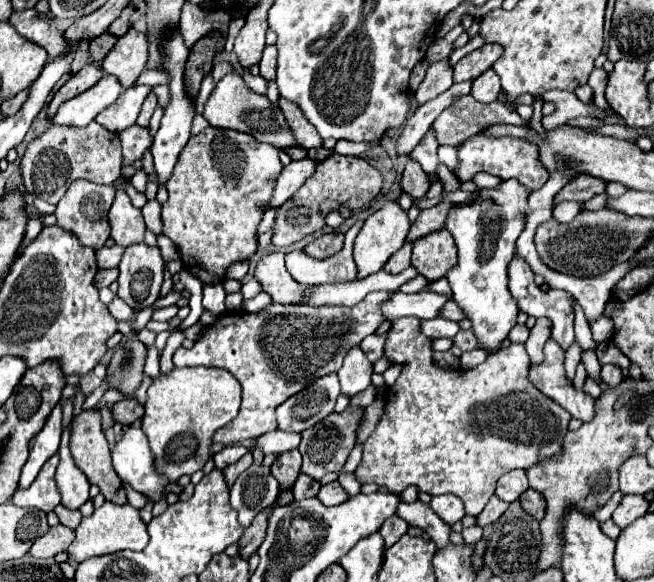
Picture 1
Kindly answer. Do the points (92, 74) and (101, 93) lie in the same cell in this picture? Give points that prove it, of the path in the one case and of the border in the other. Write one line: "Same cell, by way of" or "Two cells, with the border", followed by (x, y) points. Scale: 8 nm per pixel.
Two cells, with the border (50, 114), (56, 113), (56, 110), (66, 100), (71, 100), (74, 96), (79, 96), (82, 92), (92, 89), (103, 79), (105, 73)

